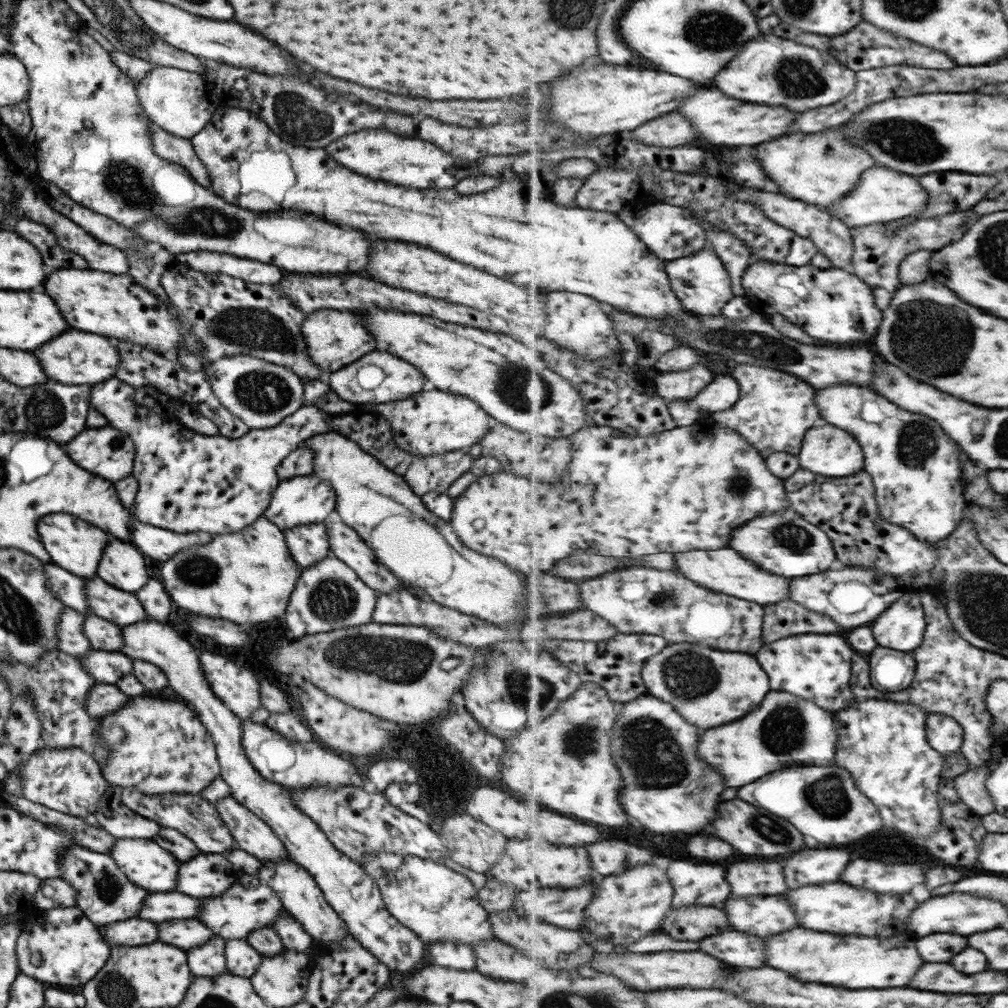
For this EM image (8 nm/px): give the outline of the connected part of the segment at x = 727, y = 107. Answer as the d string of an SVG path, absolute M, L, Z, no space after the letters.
M699 90L679 108L683 116L687 116L701 138L717 146L743 146L743 144L763 144L767 140L775 140L785 136L795 124L797 114L787 108L773 108L763 104L749 104L743 100L733 100L721 90Z

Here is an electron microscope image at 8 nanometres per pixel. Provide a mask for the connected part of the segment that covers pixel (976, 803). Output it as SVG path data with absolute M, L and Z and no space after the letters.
M971 769L954 778L954 789L959 793L961 801L977 814L994 813L995 803L986 785L988 769Z

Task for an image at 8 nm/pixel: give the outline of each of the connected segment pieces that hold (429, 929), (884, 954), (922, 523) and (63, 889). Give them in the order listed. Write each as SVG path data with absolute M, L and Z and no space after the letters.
M370 852L362 858L359 867L376 880L389 914L412 930L425 944L451 941L473 946L477 941L495 939L487 921L488 912L476 897L473 884L442 862L407 854Z
M799 927L793 930L780 932L779 934L764 937L767 949L767 966L791 972L793 977L803 982L814 982L829 986L841 986L841 988L895 988L895 986L907 986L911 978L917 974L919 966L925 962L919 952L915 940L909 940L907 936L897 938L861 938L861 936L835 936L830 932L815 932L810 928Z
M837 383L837 386L825 387L823 390L818 389L819 394L816 394L817 404L819 410L821 410L822 423L831 422L847 432L851 432L856 439L861 442L861 446L864 448L865 454L865 466L864 470L867 471L874 480L876 488L876 499L878 507L880 508L880 513L882 517L893 524L898 524L907 530L910 530L921 542L935 542L939 543L942 540L948 539L949 536L956 531L956 528L960 526L964 519L964 510L968 506L968 501L965 496L965 481L963 478L963 464L961 463L961 455L963 454L962 448L951 438L947 438L945 430L939 426L937 420L929 418L923 414L917 414L916 412L909 412L897 406L894 402L891 402L888 398L885 398L881 394L877 394L877 391L868 386L861 386L858 384L851 383Z
M61 877L40 880L31 903L42 911L57 907L72 907L76 905L76 892Z

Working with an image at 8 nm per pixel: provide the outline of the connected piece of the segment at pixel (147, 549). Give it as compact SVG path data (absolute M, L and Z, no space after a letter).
M132 519L128 542L142 555L147 555L153 560L159 560L159 562L165 562L179 550L193 545L207 544L212 537L208 532L187 532L183 534L171 532Z

